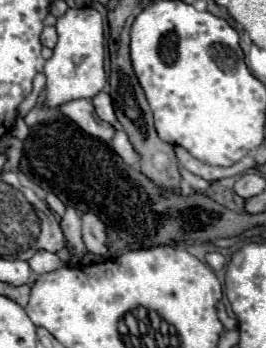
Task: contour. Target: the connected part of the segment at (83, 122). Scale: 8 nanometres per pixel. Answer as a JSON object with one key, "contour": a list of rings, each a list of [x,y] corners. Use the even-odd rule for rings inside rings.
{"contour":[[[71,100],[71,102],[63,104],[59,110],[61,110],[61,114],[69,116],[79,128],[83,128],[87,134],[91,134],[95,138],[109,142],[115,134],[115,128],[111,124],[97,120],[93,104],[89,100]]]}

